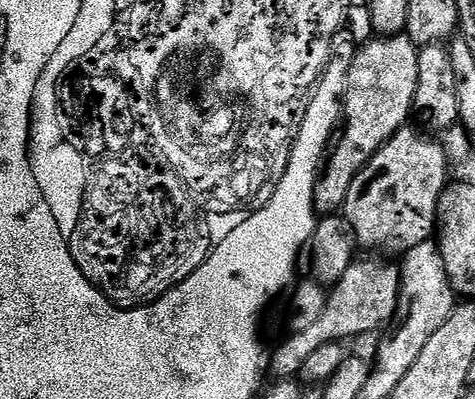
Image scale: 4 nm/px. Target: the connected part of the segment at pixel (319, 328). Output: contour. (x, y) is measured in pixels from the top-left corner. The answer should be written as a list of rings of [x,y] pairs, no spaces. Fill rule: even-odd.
[[[363,256],[360,260],[352,261],[351,267],[340,276],[339,281],[334,283],[333,289],[327,295],[327,303],[325,304],[325,312],[317,319],[317,324],[309,324],[309,328],[304,330],[294,331],[279,347],[275,350],[275,355],[270,355],[269,366],[279,373],[278,377],[283,380],[291,380],[300,373],[301,366],[305,363],[307,358],[311,356],[312,352],[316,352],[317,348],[323,345],[336,343],[343,338],[355,338],[358,334],[367,334],[370,330],[378,328],[382,322],[390,320],[394,314],[397,314],[399,307],[399,276],[401,273],[400,267],[395,266],[391,262],[386,262],[386,257],[383,256]]]

